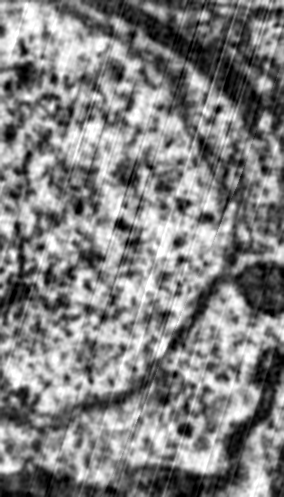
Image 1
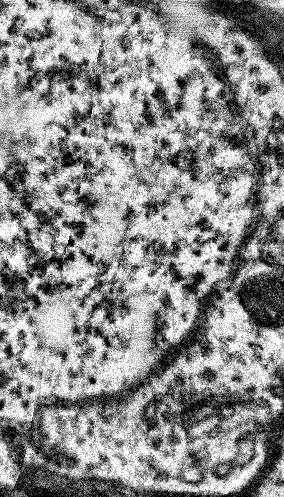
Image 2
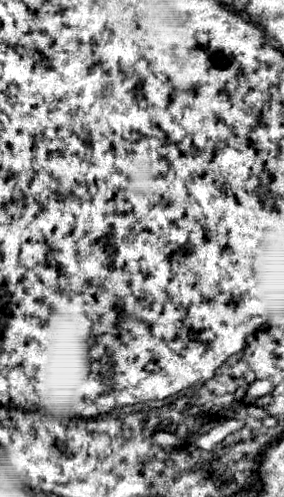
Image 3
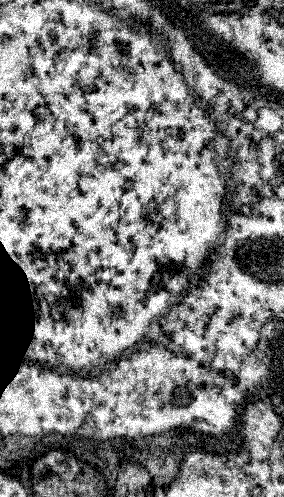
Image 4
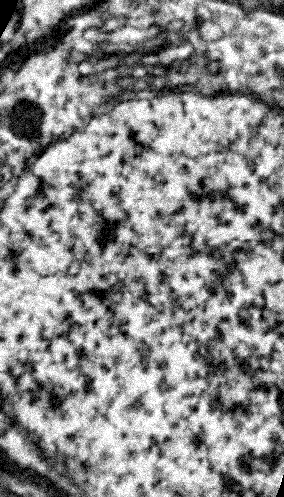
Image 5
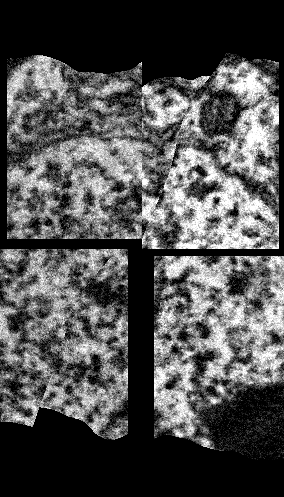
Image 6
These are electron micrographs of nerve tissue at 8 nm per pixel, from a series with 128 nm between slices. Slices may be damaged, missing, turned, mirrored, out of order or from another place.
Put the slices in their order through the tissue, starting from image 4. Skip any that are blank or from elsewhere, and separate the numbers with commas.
4, 1, 2, 6, 5, 3

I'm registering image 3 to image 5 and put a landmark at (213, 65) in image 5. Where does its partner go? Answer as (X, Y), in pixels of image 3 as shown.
(129, 428)

